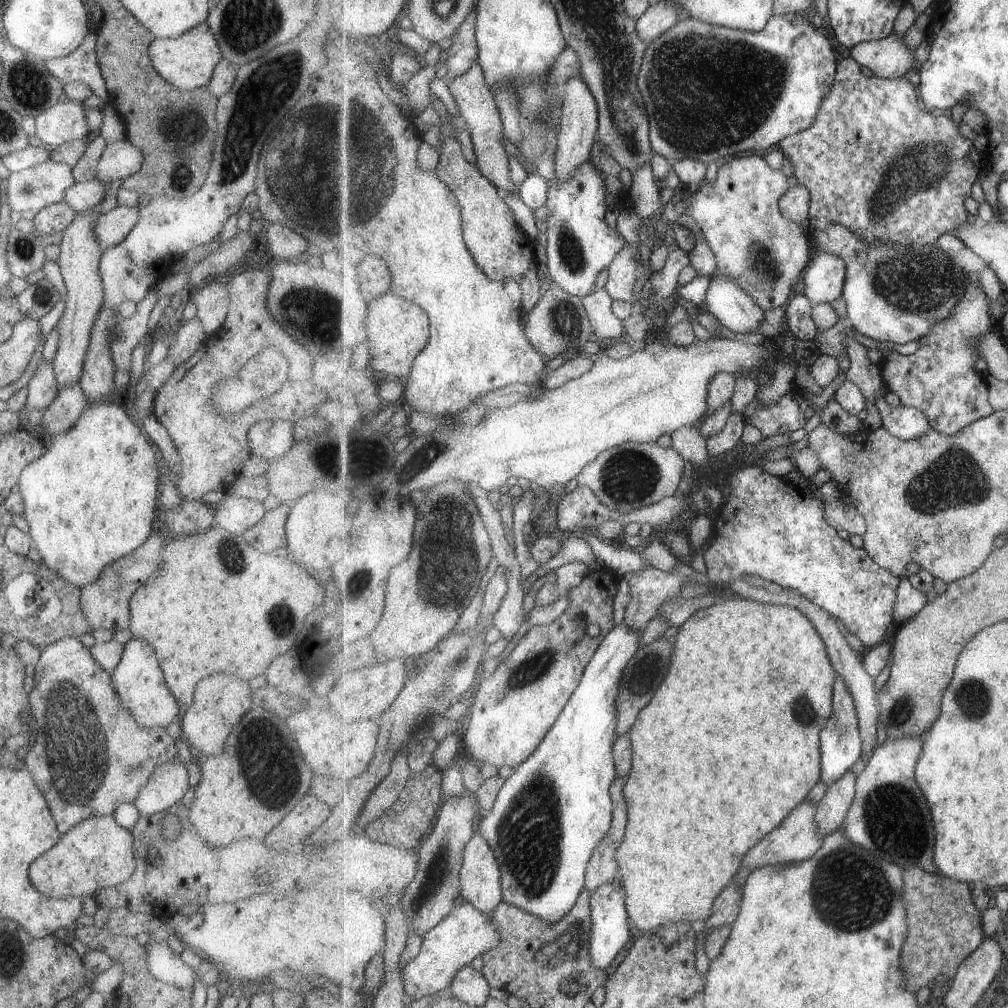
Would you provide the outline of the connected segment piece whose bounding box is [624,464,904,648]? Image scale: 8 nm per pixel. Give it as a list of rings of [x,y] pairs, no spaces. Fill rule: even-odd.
[[[762,464],[746,466],[734,471],[733,473],[734,476],[732,476],[732,480],[730,480],[732,490],[730,490],[727,501],[724,500],[724,503],[722,503],[722,506],[720,506],[719,515],[716,519],[716,534],[714,536],[714,540],[704,553],[703,558],[705,559],[705,564],[707,566],[707,573],[698,573],[694,567],[692,567],[689,563],[684,562],[684,560],[679,560],[679,563],[672,572],[666,572],[655,567],[642,568],[642,570],[638,570],[638,572],[628,572],[628,574],[625,574],[624,577],[630,586],[631,599],[629,603],[627,603],[628,607],[626,609],[624,620],[633,629],[639,631],[644,630],[648,622],[660,614],[661,608],[667,603],[667,601],[677,600],[677,598],[682,596],[682,590],[684,590],[684,586],[686,586],[686,582],[689,579],[707,586],[709,586],[709,584],[724,584],[724,582],[732,586],[736,579],[754,575],[755,577],[762,577],[763,579],[778,583],[783,587],[796,589],[797,591],[803,592],[812,602],[815,602],[818,606],[825,608],[836,618],[841,619],[842,622],[848,626],[848,630],[860,638],[864,646],[874,648],[876,645],[882,643],[882,640],[884,640],[884,638],[886,638],[886,634],[888,634],[888,630],[890,630],[890,626],[894,624],[894,620],[896,619],[895,610],[899,595],[899,586],[902,584],[904,578],[898,576],[895,572],[884,568],[881,564],[878,564],[878,562],[872,558],[872,555],[868,552],[866,547],[863,549],[856,548],[851,539],[844,540],[844,538],[838,534],[837,528],[827,518],[827,504],[829,502],[826,502],[826,500],[816,496],[813,498],[812,496],[808,496],[802,489],[798,488],[798,486],[788,483],[786,479],[768,473]]]

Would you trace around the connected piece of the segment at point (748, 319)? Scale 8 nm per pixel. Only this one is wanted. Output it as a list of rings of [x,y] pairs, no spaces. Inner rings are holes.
[[[714,276],[708,294],[705,310],[712,312],[723,325],[736,333],[756,333],[767,321],[767,312],[735,280]]]

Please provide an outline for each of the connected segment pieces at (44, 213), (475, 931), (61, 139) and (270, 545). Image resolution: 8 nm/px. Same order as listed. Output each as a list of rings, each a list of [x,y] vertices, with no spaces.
[[[60,202],[36,212],[35,232],[38,235],[63,234],[77,213],[65,202]]]
[[[470,901],[458,905],[422,942],[420,954],[404,969],[407,998],[409,1001],[426,998],[428,994],[442,992],[453,984],[459,972],[478,956],[484,957],[503,941],[503,932],[492,913],[480,910]]]
[[[64,97],[35,118],[35,136],[42,141],[42,146],[49,149],[73,140],[86,141],[90,133],[85,111],[82,103]]]
[[[282,504],[276,510],[270,510],[258,524],[252,526],[243,538],[256,550],[264,553],[275,553],[286,547],[286,522],[288,506]]]

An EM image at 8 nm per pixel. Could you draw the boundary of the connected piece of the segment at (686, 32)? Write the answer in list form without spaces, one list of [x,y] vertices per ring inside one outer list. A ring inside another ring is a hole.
[[[811,13],[776,15],[763,31],[748,32],[742,29],[705,23],[692,16],[683,15],[674,28],[665,32],[650,48],[647,48],[648,56],[645,56],[643,70],[639,76],[639,85],[647,100],[648,114],[651,116],[651,137],[655,152],[675,161],[694,159],[708,164],[715,162],[720,165],[722,162],[734,158],[740,152],[768,150],[776,144],[781,144],[788,137],[810,128],[817,121],[823,102],[830,94],[839,71],[837,46],[834,46],[834,42],[824,34],[822,29],[812,24],[811,19]]]

